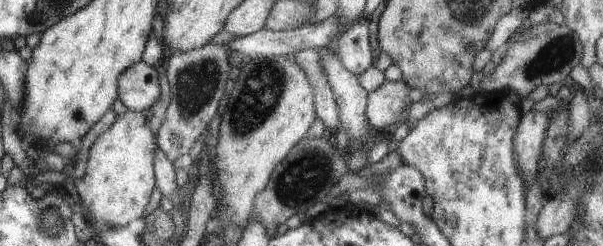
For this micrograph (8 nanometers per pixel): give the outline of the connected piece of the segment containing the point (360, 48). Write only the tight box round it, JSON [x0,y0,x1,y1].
[335,21,372,77]

